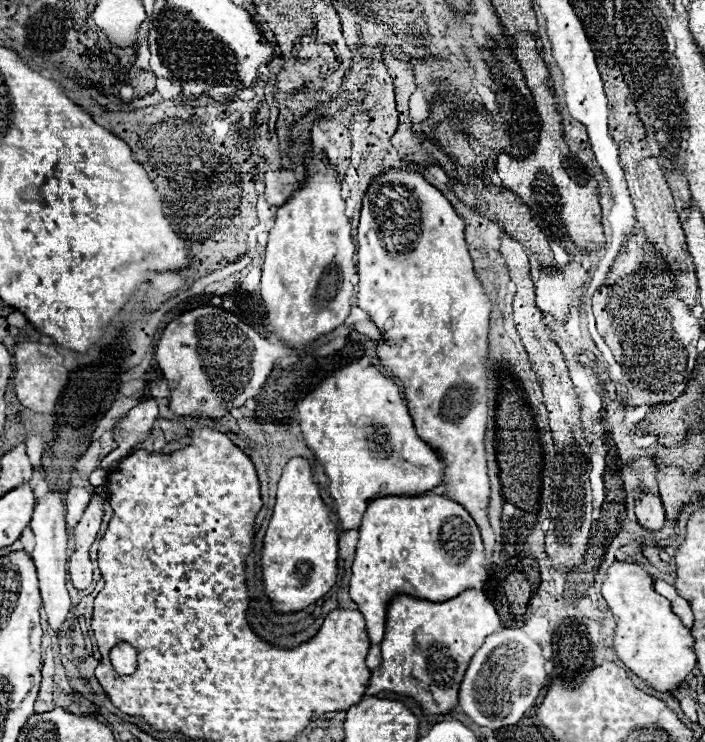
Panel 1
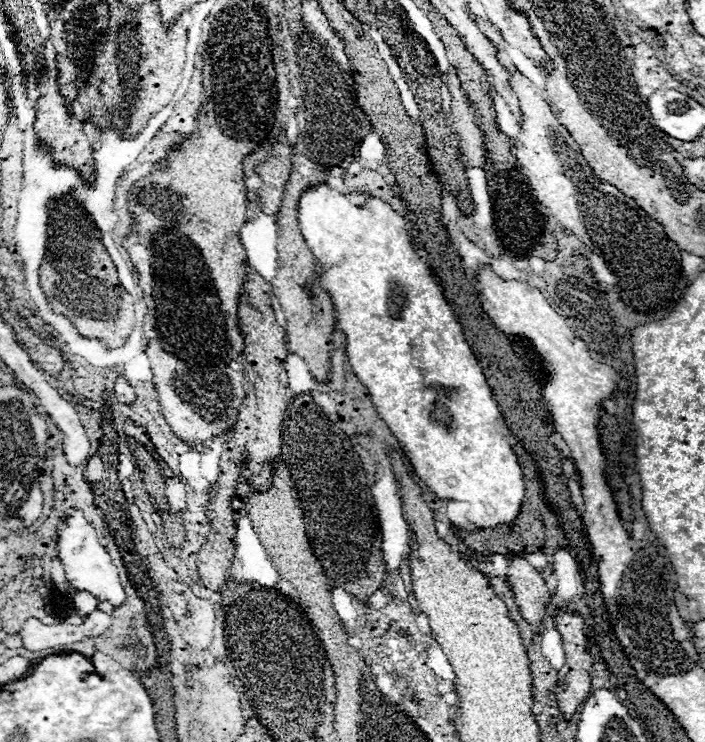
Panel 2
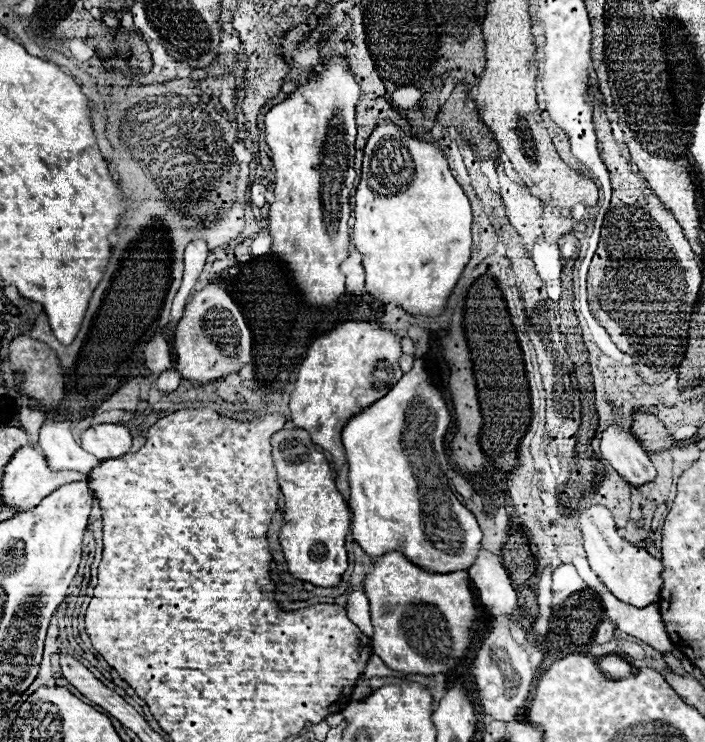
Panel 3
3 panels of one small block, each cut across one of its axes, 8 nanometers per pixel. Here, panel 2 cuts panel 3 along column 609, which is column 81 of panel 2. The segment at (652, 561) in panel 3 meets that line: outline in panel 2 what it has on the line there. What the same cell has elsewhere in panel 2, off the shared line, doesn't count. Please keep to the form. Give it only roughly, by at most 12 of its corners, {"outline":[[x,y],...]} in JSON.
{"outline":[[82,510],[58,528],[66,580],[98,600],[126,600],[118,570]]}

